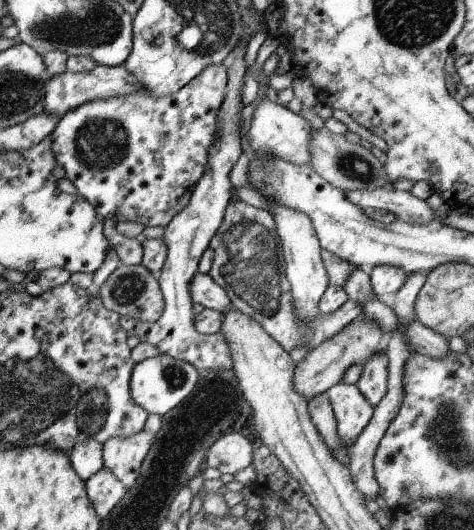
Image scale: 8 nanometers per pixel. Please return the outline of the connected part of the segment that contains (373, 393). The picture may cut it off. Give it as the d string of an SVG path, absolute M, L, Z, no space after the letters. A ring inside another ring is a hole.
M376 353L370 359L366 359L366 363L362 365L362 373L356 381L355 387L360 391L360 394L366 403L374 409L378 407L378 403L382 401L382 397L386 395L387 389L387 371L386 371L386 355Z

